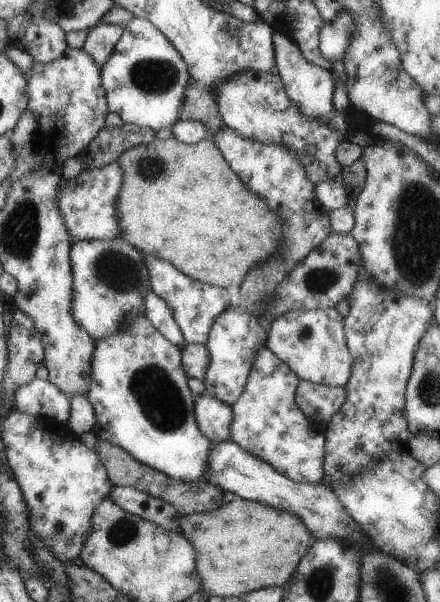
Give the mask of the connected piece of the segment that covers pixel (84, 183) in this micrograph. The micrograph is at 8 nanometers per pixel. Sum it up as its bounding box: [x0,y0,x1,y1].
[58,161,122,241]

